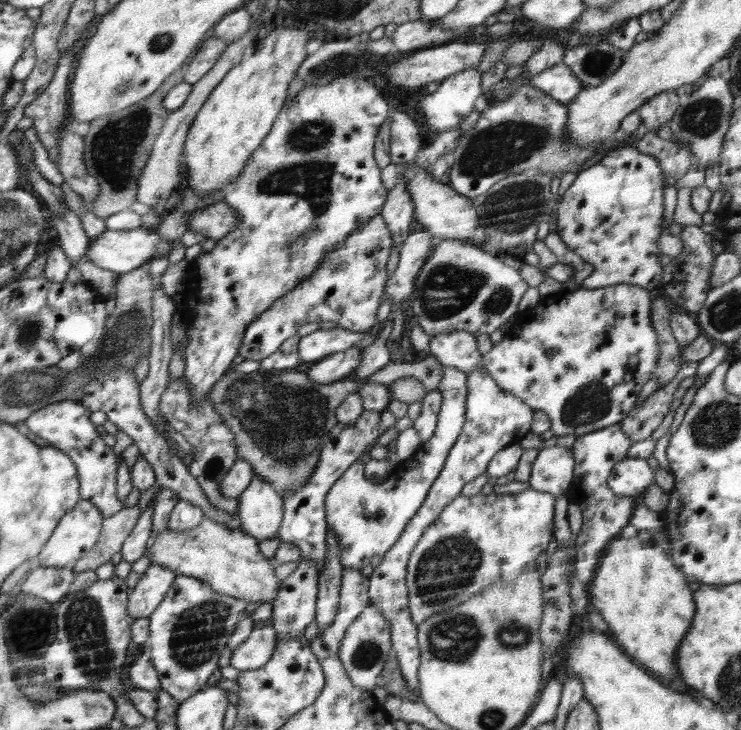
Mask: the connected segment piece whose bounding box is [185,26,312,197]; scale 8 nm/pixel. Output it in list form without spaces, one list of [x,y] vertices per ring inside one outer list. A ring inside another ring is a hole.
[[[274,28],[226,75],[198,114],[186,142],[188,184],[200,196],[224,190],[241,175],[250,155],[272,130],[288,96],[288,86],[308,56],[308,30]]]

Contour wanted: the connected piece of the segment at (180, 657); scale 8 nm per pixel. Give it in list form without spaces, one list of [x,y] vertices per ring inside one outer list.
[[[178,576],[173,590],[169,592],[161,607],[150,616],[151,639],[147,648],[153,655],[154,665],[161,673],[163,688],[173,694],[180,703],[192,699],[198,692],[206,689],[210,678],[221,668],[222,654],[228,648],[238,622],[250,617],[258,606],[262,606],[262,601],[248,601],[218,592],[208,581],[198,577]]]

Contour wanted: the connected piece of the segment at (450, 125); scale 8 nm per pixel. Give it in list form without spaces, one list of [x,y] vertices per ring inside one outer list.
[[[474,66],[474,68],[458,72],[457,75],[449,76],[448,79],[440,82],[435,92],[427,93],[426,97],[420,100],[419,104],[422,108],[422,114],[424,114],[424,120],[426,120],[426,126],[434,134],[439,135],[458,127],[459,124],[463,124],[464,118],[472,112],[476,98],[483,94],[482,86],[480,86],[482,74],[477,68],[478,66]]]

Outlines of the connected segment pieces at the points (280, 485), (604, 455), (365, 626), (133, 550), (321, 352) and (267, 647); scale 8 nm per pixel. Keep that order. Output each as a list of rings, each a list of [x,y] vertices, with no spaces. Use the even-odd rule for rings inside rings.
[[[431,355],[414,364],[391,361],[368,379],[363,379],[361,384],[351,377],[332,384],[319,384],[295,370],[252,373],[230,370],[219,381],[212,398],[216,411],[222,413],[225,422],[233,427],[238,458],[250,461],[255,478],[270,482],[277,494],[284,498],[309,483],[321,460],[321,452],[337,427],[336,408],[348,395],[360,392],[365,384],[374,382],[391,386],[396,380],[408,377],[416,378],[428,394],[440,383],[441,365]]]
[[[620,424],[603,430],[598,430],[585,436],[578,437],[572,448],[574,452],[573,479],[568,491],[572,494],[574,502],[582,508],[583,524],[581,530],[576,534],[576,562],[575,578],[585,586],[592,582],[594,574],[604,556],[612,538],[622,532],[624,526],[628,526],[634,502],[632,497],[622,497],[614,494],[609,487],[609,478],[617,464],[624,460],[633,442],[622,430]]]
[[[372,605],[366,607],[358,615],[356,622],[352,623],[345,632],[338,656],[342,660],[342,664],[345,665],[350,680],[358,688],[372,691],[380,683],[385,663],[393,655],[392,632],[393,629],[390,628],[390,622],[385,614],[381,612],[381,609]]]
[[[157,498],[153,501],[150,509],[141,516],[140,522],[136,526],[136,530],[131,534],[130,538],[126,541],[121,554],[128,562],[138,562],[147,555],[150,541],[155,534],[154,532],[154,512]]]
[[[333,325],[326,326],[300,337],[298,357],[301,362],[316,363],[354,345],[366,348],[376,338],[375,331],[354,332]]]
[[[259,623],[239,648],[233,650],[231,664],[240,671],[260,668],[274,655],[276,645],[276,633],[272,624]]]

